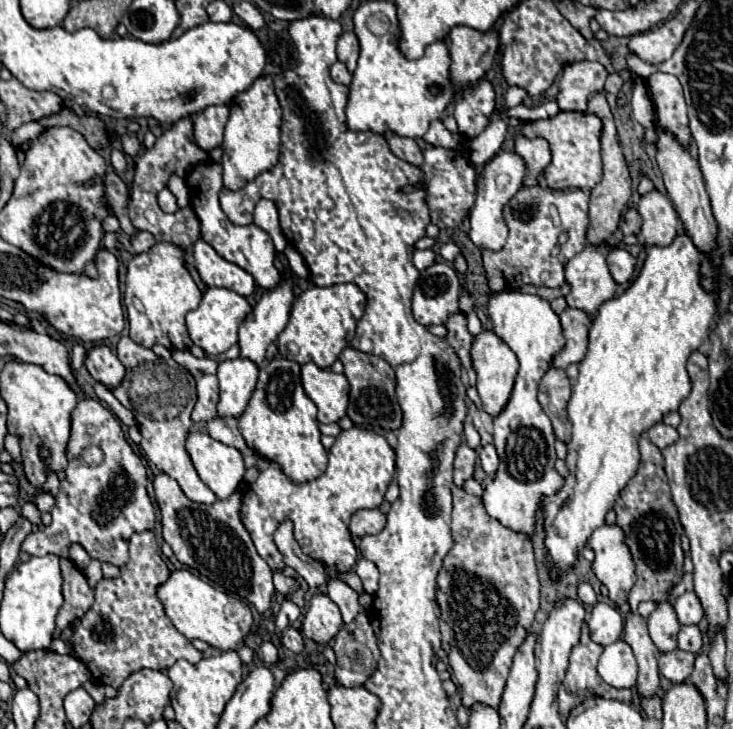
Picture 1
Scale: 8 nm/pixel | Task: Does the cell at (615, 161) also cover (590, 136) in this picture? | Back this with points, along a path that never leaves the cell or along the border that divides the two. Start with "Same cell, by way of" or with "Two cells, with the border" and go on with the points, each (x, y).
Two cells, with the border (587, 111), (589, 111), (591, 114), (595, 114), (595, 116), (598, 116), (603, 123), (603, 129), (601, 134), (603, 175), (601, 181), (589, 192)

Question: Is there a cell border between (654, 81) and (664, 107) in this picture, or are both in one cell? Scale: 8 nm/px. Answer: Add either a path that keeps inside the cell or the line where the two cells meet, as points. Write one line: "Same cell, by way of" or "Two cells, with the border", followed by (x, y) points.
Same cell, by way of (668, 92)

